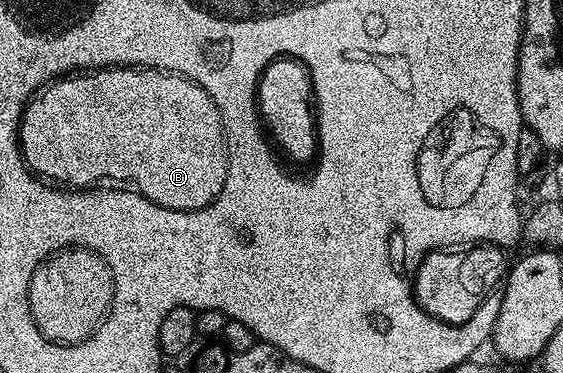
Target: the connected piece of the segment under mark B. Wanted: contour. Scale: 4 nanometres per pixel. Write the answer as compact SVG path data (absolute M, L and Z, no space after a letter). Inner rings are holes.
M126 65L87 69L82 73L72 73L48 83L23 108L23 118L19 121L19 150L22 151L23 159L32 172L44 181L62 185L67 189L91 189L104 181L109 181L105 179L124 179L127 182L124 184L134 185L140 195L170 211L199 211L202 207L209 206L221 193L227 180L229 144L227 135L223 132L223 115L217 109L213 97L209 97L209 93L200 83L194 83L192 79L187 79L181 74L158 69L144 69Z

